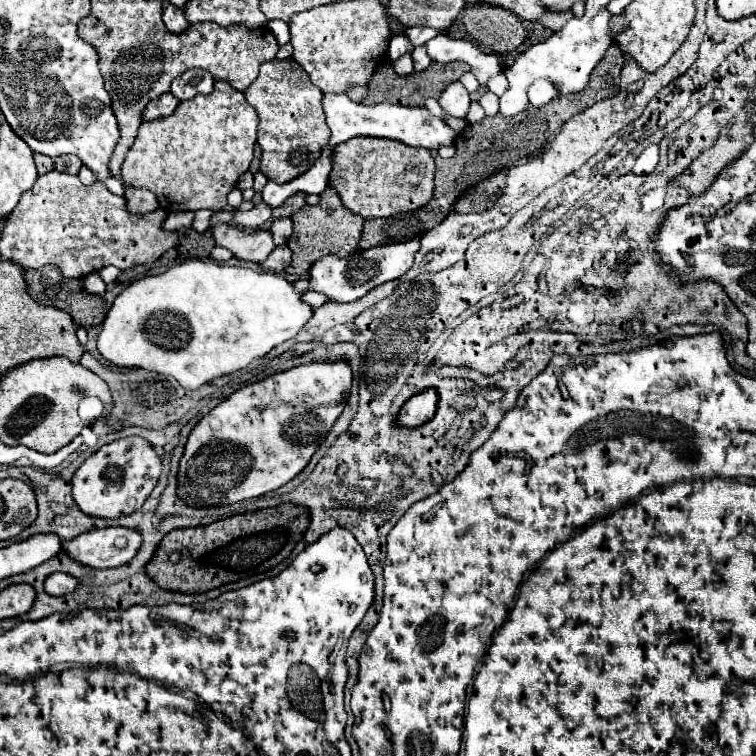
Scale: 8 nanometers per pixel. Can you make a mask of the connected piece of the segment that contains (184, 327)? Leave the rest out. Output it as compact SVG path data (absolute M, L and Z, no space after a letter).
M192 259L160 275L130 283L116 297L102 323L98 351L118 367L156 371L174 377L184 389L198 389L216 377L244 369L250 361L268 355L276 345L296 337L312 313L314 309L302 301L302 293L296 293L294 285L278 273Z

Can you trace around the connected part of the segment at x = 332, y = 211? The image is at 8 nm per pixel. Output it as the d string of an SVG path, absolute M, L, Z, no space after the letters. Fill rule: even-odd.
M326 187L326 191L320 195L318 205L304 205L300 211L296 211L292 215L292 223L294 223L294 231L288 237L286 245L290 247L292 257L302 257L310 265L314 261L320 261L324 255L348 257L348 255L356 253L358 241L362 235L362 227L364 227L364 219L360 215L354 215L352 211L348 211L342 205L340 195L332 187Z

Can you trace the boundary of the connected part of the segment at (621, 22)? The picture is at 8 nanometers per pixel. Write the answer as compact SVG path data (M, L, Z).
M622 13L612 15L608 25L610 25L610 33L608 33L608 35L610 35L610 39L616 39L622 31L626 31L626 29L630 27L630 25L628 25L628 21L626 21L626 19L622 19Z

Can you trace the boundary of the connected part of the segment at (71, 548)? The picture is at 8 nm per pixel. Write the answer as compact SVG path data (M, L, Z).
M124 527L94 529L86 535L78 535L72 541L62 541L62 551L94 569L112 569L128 563L140 547L138 531L128 531Z

